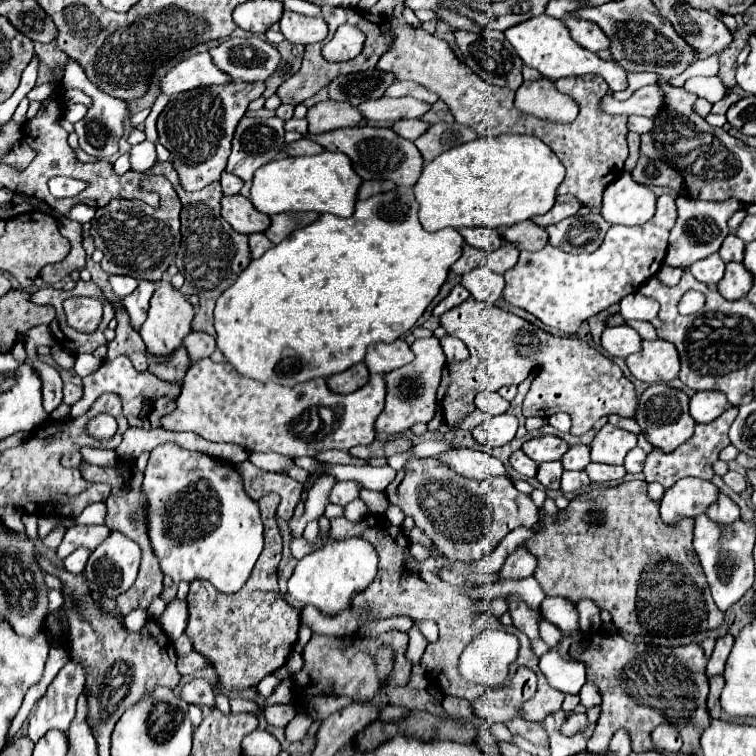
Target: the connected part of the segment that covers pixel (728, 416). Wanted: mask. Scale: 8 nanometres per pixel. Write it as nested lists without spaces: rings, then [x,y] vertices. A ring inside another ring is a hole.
[[[730,408],[720,418],[716,418],[714,424],[712,422],[710,424],[696,424],[694,436],[690,440],[686,440],[682,446],[678,446],[670,454],[664,454],[662,450],[654,448],[648,454],[648,460],[644,464],[646,482],[660,482],[664,488],[670,488],[674,482],[678,482],[684,476],[698,476],[698,478],[704,478],[704,480],[712,480],[712,476],[714,476],[712,464],[718,460],[720,450],[730,444],[730,440],[728,440],[728,428],[734,422],[736,414],[738,414],[738,410]]]

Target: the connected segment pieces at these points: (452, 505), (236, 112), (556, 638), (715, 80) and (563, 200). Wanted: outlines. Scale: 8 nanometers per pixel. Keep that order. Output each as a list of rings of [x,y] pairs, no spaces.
[[[408,458],[404,468],[386,488],[392,504],[412,516],[416,526],[434,542],[438,554],[452,562],[478,562],[494,552],[508,532],[518,526],[532,528],[540,522],[540,510],[528,494],[518,492],[504,476],[472,480],[460,476],[436,458]]]
[[[228,82],[220,86],[202,86],[178,96],[172,96],[158,116],[158,142],[172,154],[174,170],[186,192],[202,190],[220,180],[230,156],[230,140],[238,120],[244,116],[248,104],[262,96],[264,82]]]
[[[546,620],[540,622],[540,636],[542,636],[542,640],[544,640],[550,648],[554,648],[554,646],[560,642],[560,632],[558,632],[558,628],[552,626],[552,624],[546,622]]]
[[[696,76],[696,78],[690,78],[686,80],[684,88],[704,100],[708,100],[710,104],[716,104],[718,100],[722,100],[726,94],[728,94],[728,88],[724,86],[724,82],[718,78],[718,76]]]
[[[562,194],[562,196],[558,196],[558,200],[550,212],[546,212],[544,216],[534,216],[532,220],[536,224],[540,224],[542,228],[546,228],[550,224],[556,224],[556,222],[568,218],[568,216],[574,216],[580,208],[582,208],[582,202],[578,198],[574,198],[572,194]]]

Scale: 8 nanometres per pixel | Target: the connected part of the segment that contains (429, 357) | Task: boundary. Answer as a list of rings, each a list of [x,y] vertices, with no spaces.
[[[436,336],[416,340],[412,346],[414,362],[396,368],[386,374],[386,406],[376,420],[376,430],[380,436],[396,434],[406,428],[412,428],[416,422],[430,422],[436,414],[436,390],[440,386],[440,376],[446,366],[446,356],[442,354],[440,340]]]

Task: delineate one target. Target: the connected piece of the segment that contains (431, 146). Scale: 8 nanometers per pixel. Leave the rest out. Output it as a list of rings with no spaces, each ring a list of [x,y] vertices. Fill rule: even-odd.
[[[458,122],[452,124],[432,124],[418,140],[416,146],[426,162],[434,160],[442,152],[456,148],[460,144],[476,140],[478,134],[470,126],[462,126]]]

